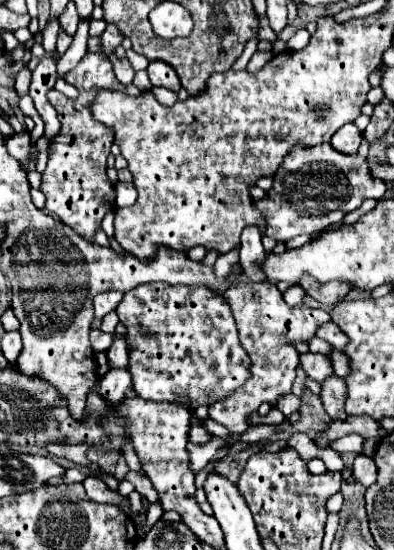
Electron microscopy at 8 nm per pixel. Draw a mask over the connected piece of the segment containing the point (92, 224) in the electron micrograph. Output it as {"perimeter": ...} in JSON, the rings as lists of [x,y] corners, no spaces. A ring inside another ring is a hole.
{"perimeter":[[[87,52],[83,60],[77,64],[77,68],[73,68],[65,76],[65,80],[69,82],[73,80],[73,86],[79,90],[79,98],[75,98],[67,106],[63,104],[59,106],[61,132],[53,138],[49,150],[49,162],[43,172],[41,192],[45,194],[45,208],[51,214],[55,214],[63,224],[71,226],[77,234],[83,234],[83,238],[91,238],[91,242],[95,242],[95,234],[101,228],[105,214],[115,210],[115,186],[113,182],[109,182],[105,172],[105,160],[111,154],[113,134],[111,128],[103,126],[101,122],[95,122],[91,114],[91,102],[93,96],[97,94],[97,78],[105,78],[105,88],[119,88],[123,92],[129,92],[129,88],[133,86],[127,84],[133,82],[133,76],[135,70],[131,68],[127,58],[117,58],[115,54],[109,54],[107,58],[105,54],[91,54],[91,52]],[[117,80],[125,86],[121,86]]]}

